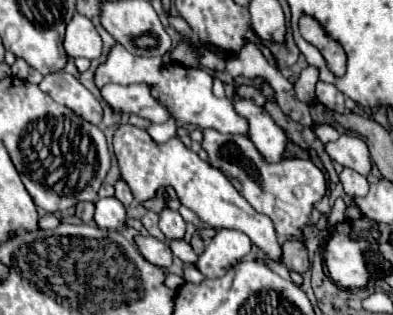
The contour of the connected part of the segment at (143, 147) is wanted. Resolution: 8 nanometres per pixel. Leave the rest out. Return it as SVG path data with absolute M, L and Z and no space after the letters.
M130 123L118 125L114 133L114 155L118 159L120 167L120 179L128 183L132 189L132 195L136 201L146 201L156 195L162 187L174 187L178 193L178 199L192 209L202 223L214 227L214 229L236 229L250 237L250 241L264 251L266 257L270 257L276 263L282 263L282 247L276 239L276 231L272 225L272 219L254 211L250 203L234 189L230 179L214 169L208 161L202 161L192 149L188 149L178 137L172 137L170 141L158 145L150 141L150 135L144 129L138 129Z

